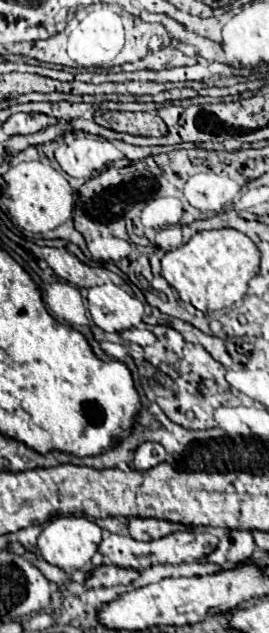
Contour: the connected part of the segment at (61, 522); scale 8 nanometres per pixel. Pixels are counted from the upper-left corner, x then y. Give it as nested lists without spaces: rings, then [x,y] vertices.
[[[58,516],[44,524],[40,536],[38,536],[38,556],[46,560],[52,566],[62,568],[64,572],[86,568],[90,564],[90,558],[96,554],[96,546],[100,544],[102,530],[90,522],[84,516]]]

